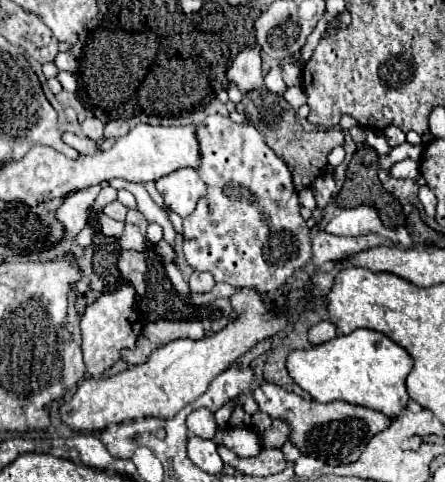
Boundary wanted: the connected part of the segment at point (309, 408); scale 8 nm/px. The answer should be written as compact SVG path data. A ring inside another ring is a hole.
M264 383L254 389L254 399L262 413L270 415L272 419L286 419L290 423L290 439L298 445L298 449L306 455L314 455L326 463L340 461L350 463L356 461L366 447L368 439L386 431L392 423L390 417L386 417L380 411L350 405L344 401L330 401L330 403L318 403L318 401L304 401L296 393L290 393L274 383Z

